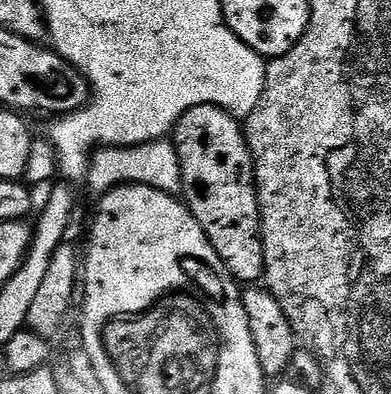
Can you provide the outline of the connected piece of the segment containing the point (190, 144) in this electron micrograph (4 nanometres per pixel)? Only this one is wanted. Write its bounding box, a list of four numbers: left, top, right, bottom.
[172,106,266,283]

